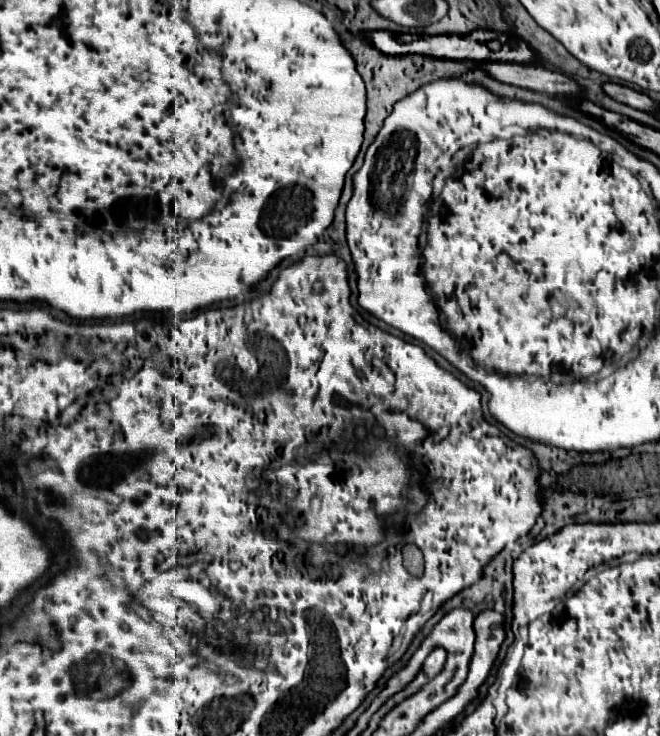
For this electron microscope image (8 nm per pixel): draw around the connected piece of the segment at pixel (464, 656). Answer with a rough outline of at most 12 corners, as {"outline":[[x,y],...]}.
{"outline":[[459,607],[441,617],[417,651],[433,647],[473,655],[473,613]]}

